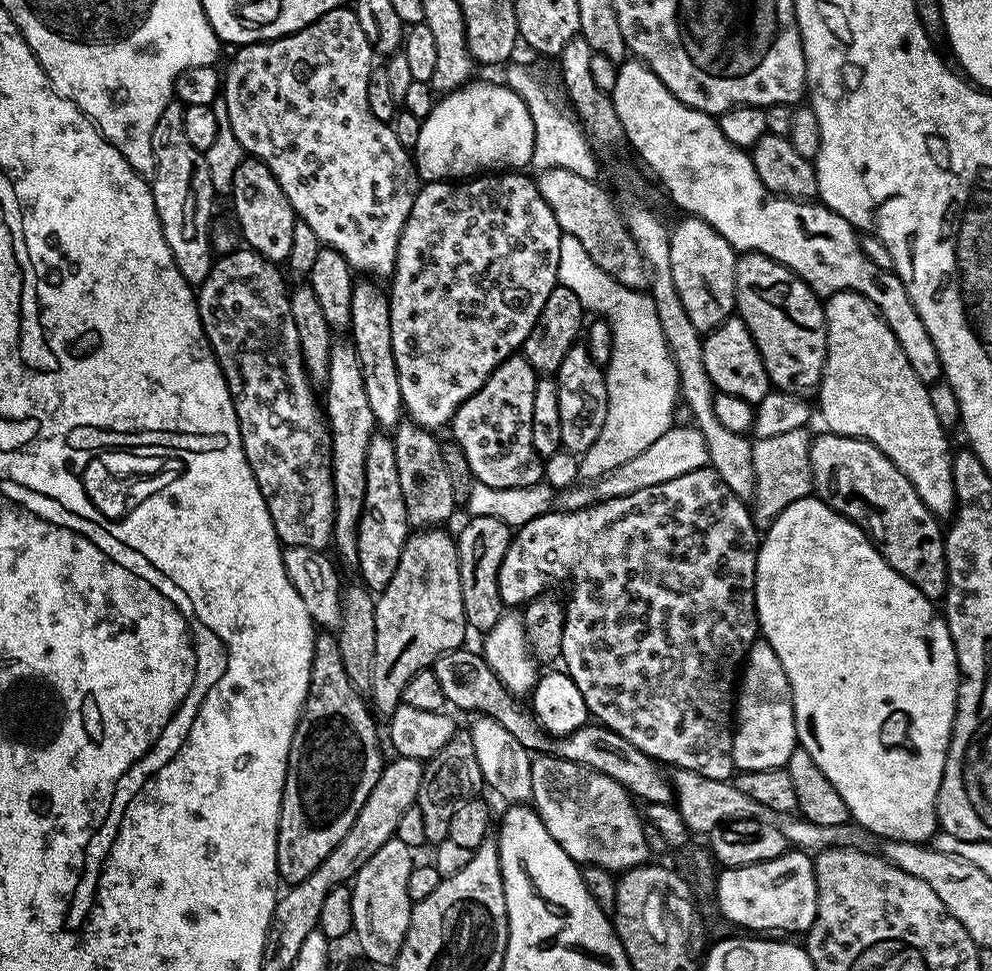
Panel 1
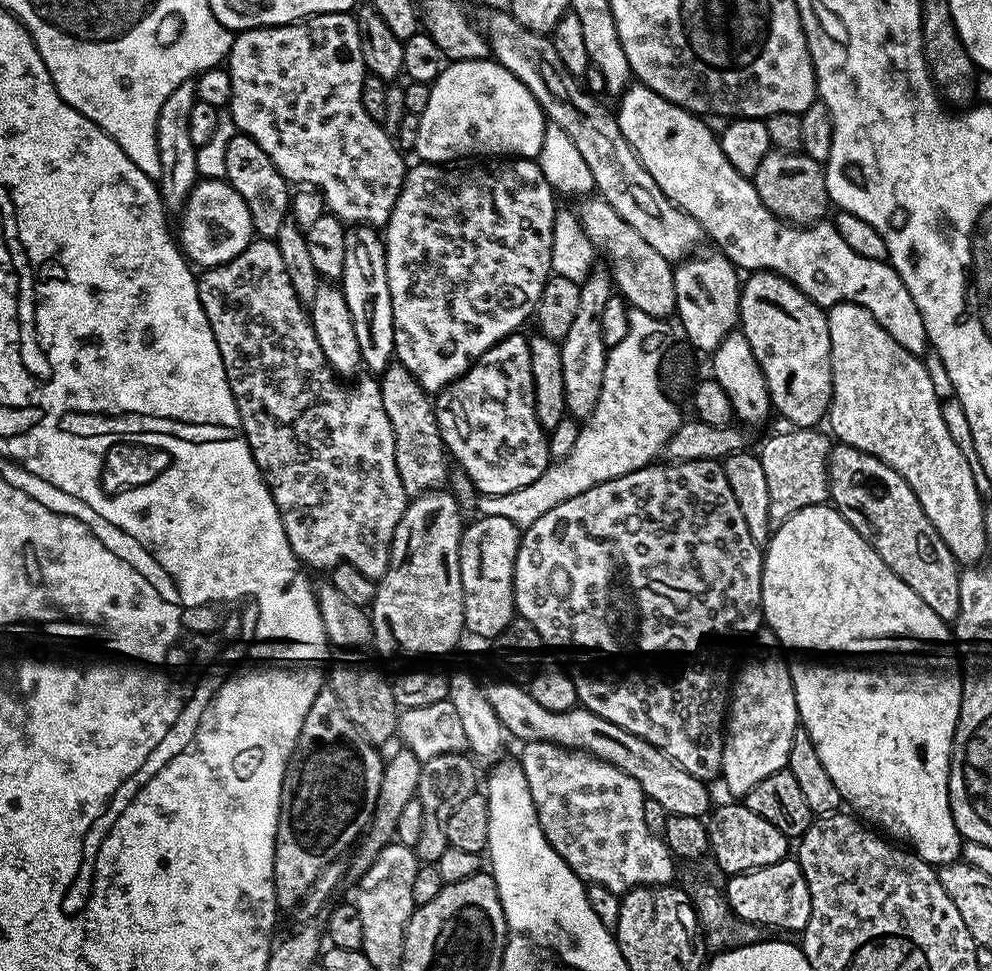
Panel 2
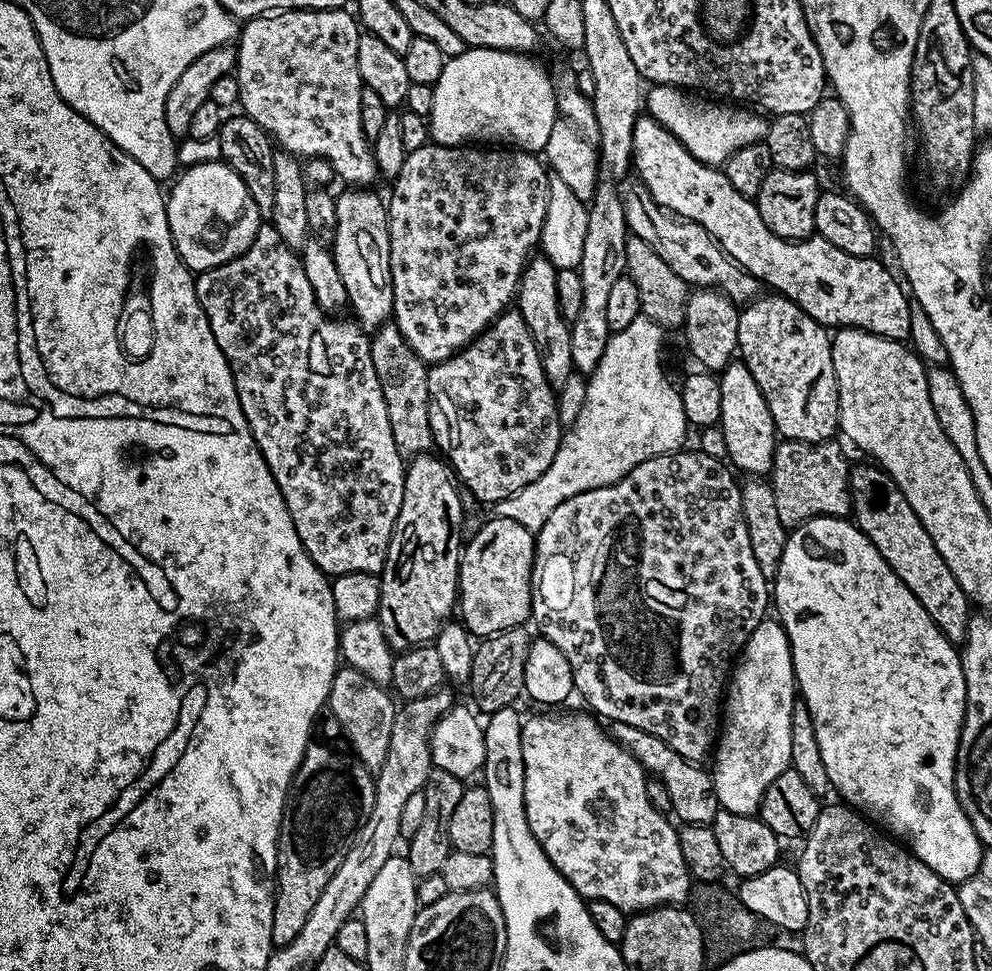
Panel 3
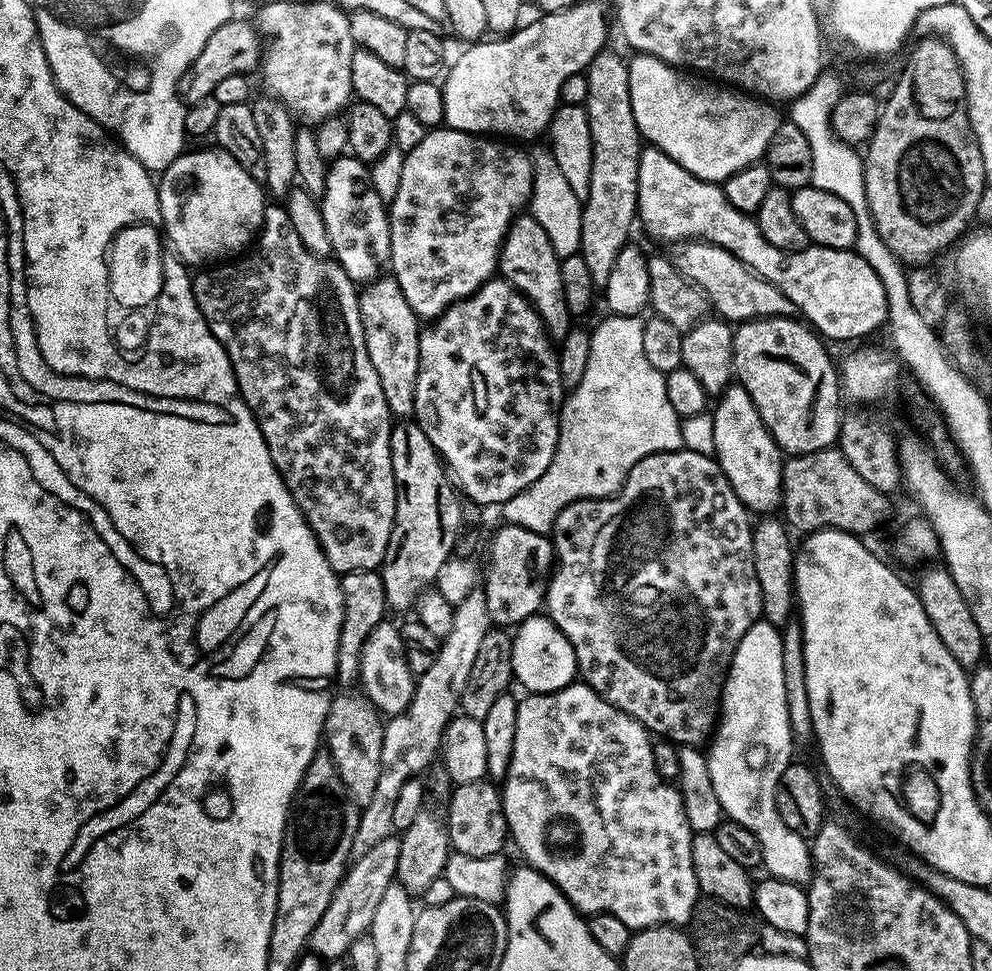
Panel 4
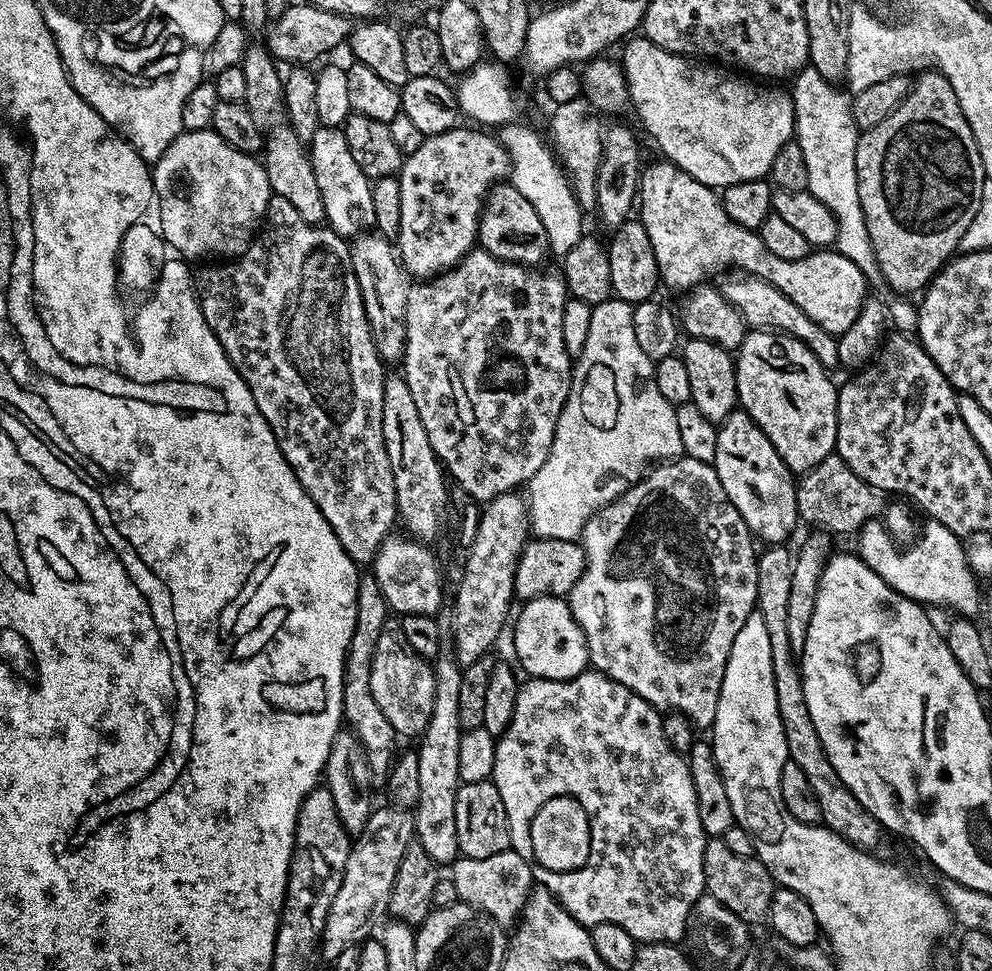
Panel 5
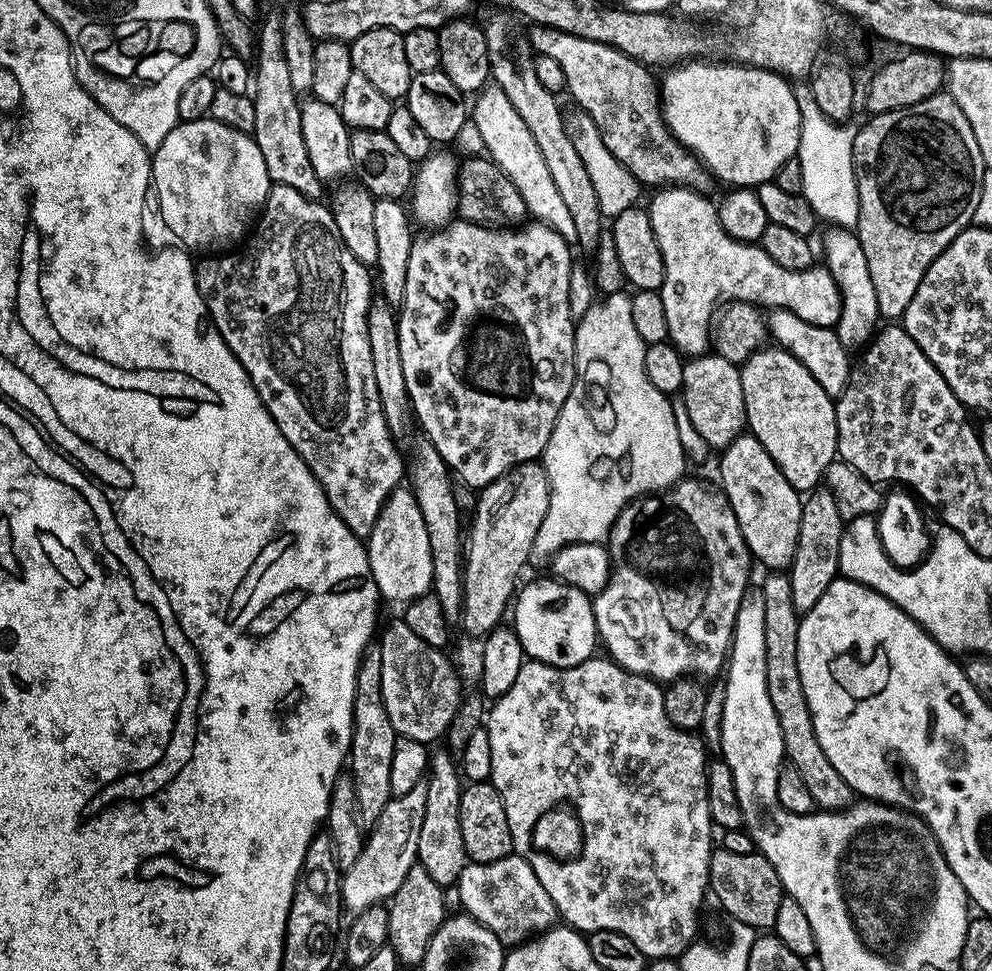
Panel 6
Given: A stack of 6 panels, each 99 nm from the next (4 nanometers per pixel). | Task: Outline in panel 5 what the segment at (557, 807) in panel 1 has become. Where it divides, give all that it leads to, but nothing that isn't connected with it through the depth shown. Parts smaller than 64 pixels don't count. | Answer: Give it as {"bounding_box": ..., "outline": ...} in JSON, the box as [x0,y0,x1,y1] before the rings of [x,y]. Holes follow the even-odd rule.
{"bounding_box":[490,670,706,944],"outline":[[[585,670],[569,680],[537,680],[528,678],[520,685],[520,693],[514,702],[514,714],[510,718],[510,726],[496,742],[494,754],[494,770],[490,777],[492,783],[498,786],[498,794],[502,794],[502,802],[506,802],[506,818],[510,822],[510,838],[512,848],[519,856],[530,857],[532,874],[535,883],[551,892],[579,924],[591,926],[594,924],[613,924],[622,926],[637,942],[645,944],[667,944],[680,942],[684,939],[686,922],[694,902],[704,892],[704,846],[706,837],[702,830],[702,818],[698,818],[698,794],[694,794],[694,778],[690,776],[690,766],[681,753],[676,752],[668,744],[663,733],[661,713],[656,711],[650,702],[646,702],[638,694],[634,694],[626,686],[614,682],[608,676],[595,670]],[[554,800],[572,800],[576,802],[588,826],[588,852],[582,864],[574,868],[556,870],[543,862],[538,862],[538,856],[531,856],[530,846],[534,843],[537,826],[531,825],[536,808],[548,806]]]}

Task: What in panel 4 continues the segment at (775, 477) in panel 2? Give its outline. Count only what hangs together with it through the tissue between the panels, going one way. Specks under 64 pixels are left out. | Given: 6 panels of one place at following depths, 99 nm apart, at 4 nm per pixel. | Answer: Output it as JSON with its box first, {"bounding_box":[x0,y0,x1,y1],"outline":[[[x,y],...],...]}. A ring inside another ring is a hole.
{"bounding_box":[782,447,892,538],"outline":[[[839,447],[823,448],[817,452],[807,452],[801,456],[789,455],[784,462],[784,473],[782,474],[782,490],[784,499],[782,501],[782,516],[789,529],[801,528],[804,534],[815,534],[822,528],[836,528],[842,534],[851,534],[857,538],[863,537],[863,532],[872,532],[888,516],[892,504],[885,493],[879,492],[846,458]]]}

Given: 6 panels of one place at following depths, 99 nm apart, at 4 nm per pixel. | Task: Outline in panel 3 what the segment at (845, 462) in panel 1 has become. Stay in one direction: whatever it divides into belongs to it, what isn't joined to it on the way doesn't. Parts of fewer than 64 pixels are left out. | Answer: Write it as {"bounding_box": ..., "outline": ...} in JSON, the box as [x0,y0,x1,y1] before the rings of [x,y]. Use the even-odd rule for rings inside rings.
{"bounding_box":[848,462,970,646],"outline":[[[872,462],[867,463],[857,468],[855,465],[848,474],[848,486],[852,493],[850,516],[859,535],[872,545],[881,560],[887,562],[889,573],[904,585],[912,599],[919,602],[920,608],[926,610],[936,631],[942,633],[953,646],[963,645],[970,615],[967,594],[962,586],[958,586],[954,574],[950,574],[950,566],[942,562],[942,554],[938,554],[934,538],[926,534],[926,526],[922,526],[918,514],[910,510],[910,502],[906,502],[902,490],[898,490],[883,468]]]}

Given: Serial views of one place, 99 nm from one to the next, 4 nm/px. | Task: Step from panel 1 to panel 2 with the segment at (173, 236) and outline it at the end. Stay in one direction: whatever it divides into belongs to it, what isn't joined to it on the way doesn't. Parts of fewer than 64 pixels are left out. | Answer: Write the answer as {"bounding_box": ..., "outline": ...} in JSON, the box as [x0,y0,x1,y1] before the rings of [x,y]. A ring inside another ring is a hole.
{"bounding_box":[156,82,198,213],"outline":[[[185,82],[173,90],[170,98],[162,102],[162,110],[158,110],[156,137],[158,138],[158,162],[162,162],[162,170],[158,177],[160,197],[164,200],[165,213],[183,213],[188,196],[195,186],[198,175],[196,171],[196,152],[194,142],[190,142],[190,110],[196,105],[196,85]]]}

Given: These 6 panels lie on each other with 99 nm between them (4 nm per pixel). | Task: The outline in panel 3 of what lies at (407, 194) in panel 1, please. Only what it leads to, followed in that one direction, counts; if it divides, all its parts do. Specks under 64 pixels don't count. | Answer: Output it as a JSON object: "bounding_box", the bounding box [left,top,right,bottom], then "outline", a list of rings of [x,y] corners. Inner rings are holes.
{"bounding_box":[234,8,378,186],"outline":[[[289,8],[252,17],[239,29],[235,45],[234,75],[243,115],[258,122],[258,126],[291,156],[328,160],[335,175],[348,186],[368,186],[378,176],[376,158],[362,130],[362,114],[358,111],[360,89],[364,87],[358,74],[360,35],[362,29],[357,17],[344,8]]]}

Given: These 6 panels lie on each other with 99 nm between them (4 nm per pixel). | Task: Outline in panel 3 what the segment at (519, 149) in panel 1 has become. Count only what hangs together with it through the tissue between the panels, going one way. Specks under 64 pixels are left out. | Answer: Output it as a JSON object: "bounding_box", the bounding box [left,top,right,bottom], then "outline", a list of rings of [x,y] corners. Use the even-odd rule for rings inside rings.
{"bounding_box":[430,47,558,154],"outline":[[[465,47],[462,54],[445,59],[444,69],[434,85],[434,106],[430,117],[430,136],[435,143],[450,144],[453,146],[463,145],[465,142],[499,142],[504,146],[515,146],[517,149],[533,154],[543,153],[546,142],[550,142],[550,130],[558,123],[558,113],[556,111],[556,89],[552,86],[552,76],[540,64],[532,61],[531,55],[523,52],[503,52],[502,50],[490,50],[489,48],[469,48]]]}

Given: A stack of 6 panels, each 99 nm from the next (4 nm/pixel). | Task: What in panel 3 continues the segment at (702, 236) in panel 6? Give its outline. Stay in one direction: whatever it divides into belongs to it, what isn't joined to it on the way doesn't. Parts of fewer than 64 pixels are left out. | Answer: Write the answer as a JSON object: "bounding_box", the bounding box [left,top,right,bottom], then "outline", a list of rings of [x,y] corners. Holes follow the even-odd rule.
{"bounding_box":[632,114,911,341],"outline":[[[647,114],[641,115],[634,126],[634,142],[632,143],[632,159],[634,172],[641,184],[646,186],[654,202],[669,212],[681,216],[683,220],[698,222],[718,241],[727,256],[743,266],[751,276],[756,276],[765,285],[768,284],[773,293],[792,300],[803,312],[810,314],[819,324],[842,328],[861,328],[891,340],[907,341],[911,334],[911,303],[902,287],[901,281],[891,276],[876,258],[846,254],[846,250],[838,250],[838,246],[830,246],[821,236],[815,235],[810,240],[783,240],[778,238],[762,222],[762,214],[758,214],[755,199],[738,194],[734,186],[730,186],[730,178],[724,176],[719,167],[703,164],[694,154],[690,154],[658,121]]]}

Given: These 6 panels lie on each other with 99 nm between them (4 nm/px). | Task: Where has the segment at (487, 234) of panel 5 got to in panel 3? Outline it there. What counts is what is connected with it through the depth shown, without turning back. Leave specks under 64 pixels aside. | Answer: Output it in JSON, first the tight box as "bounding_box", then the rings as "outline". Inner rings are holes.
{"bounding_box":[515,254,574,390],"outline":[[[536,254],[524,266],[520,275],[520,285],[516,288],[515,307],[522,314],[530,334],[534,338],[534,350],[538,350],[538,358],[542,362],[542,370],[550,386],[558,390],[566,386],[566,378],[574,374],[572,355],[570,354],[569,321],[562,318],[562,310],[558,310],[558,284],[556,282],[557,265],[549,257]]]}

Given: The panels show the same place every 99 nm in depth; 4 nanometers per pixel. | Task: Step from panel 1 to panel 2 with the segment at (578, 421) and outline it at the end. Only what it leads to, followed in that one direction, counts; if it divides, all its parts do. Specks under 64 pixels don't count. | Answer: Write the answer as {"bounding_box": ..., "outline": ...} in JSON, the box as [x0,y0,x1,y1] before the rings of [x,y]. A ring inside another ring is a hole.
{"bounding_box":[559,266,613,422],"outline":[[[604,266],[593,267],[584,283],[580,285],[578,311],[574,323],[570,325],[566,338],[559,341],[562,374],[566,385],[566,406],[568,415],[573,420],[583,422],[590,414],[594,414],[594,406],[598,406],[598,394],[602,394],[602,378],[606,370],[609,350],[602,338],[602,310],[606,310],[606,302],[610,302],[613,295],[611,271]]]}

